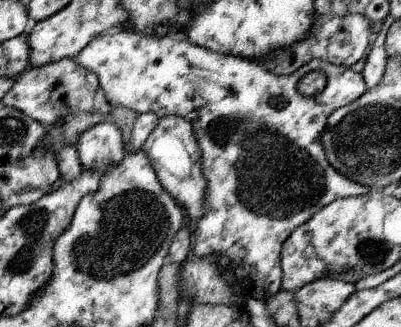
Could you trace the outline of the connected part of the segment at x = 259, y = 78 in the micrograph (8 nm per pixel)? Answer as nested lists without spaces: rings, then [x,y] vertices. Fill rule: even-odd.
[[[117,29],[113,32],[107,32],[97,36],[85,46],[84,51],[79,52],[79,54],[75,56],[75,60],[77,64],[81,64],[86,70],[93,72],[93,74],[98,77],[99,85],[105,92],[105,96],[107,96],[112,108],[115,106],[126,107],[136,111],[138,114],[151,112],[158,118],[173,114],[174,116],[185,118],[185,120],[192,125],[192,129],[195,130],[197,137],[197,144],[200,144],[201,164],[203,165],[205,180],[207,180],[205,203],[203,204],[207,212],[205,212],[205,216],[201,216],[201,220],[197,220],[197,228],[196,231],[193,232],[195,236],[195,245],[192,248],[193,255],[199,257],[210,255],[211,253],[219,253],[227,256],[227,258],[231,260],[229,270],[233,272],[239,288],[243,290],[243,294],[245,294],[248,299],[267,300],[271,296],[276,296],[277,292],[283,289],[283,247],[285,242],[288,241],[288,237],[292,236],[292,233],[296,231],[297,228],[308,223],[317,212],[321,211],[322,207],[328,206],[335,200],[345,197],[362,196],[363,194],[371,192],[365,184],[353,182],[353,180],[349,180],[347,176],[339,174],[339,172],[327,162],[327,156],[325,156],[323,144],[321,144],[321,132],[325,130],[327,118],[337,110],[337,108],[354,102],[368,91],[368,86],[365,85],[365,80],[360,70],[313,58],[313,60],[308,61],[307,64],[299,68],[296,72],[293,72],[293,74],[277,76],[277,74],[269,71],[265,68],[265,65],[259,61],[245,59],[244,57],[223,55],[196,46],[186,37],[180,36],[179,34],[167,33],[149,36],[149,34],[140,34],[130,29]],[[313,70],[323,70],[327,78],[327,84],[319,94],[315,94],[315,96],[303,96],[303,94],[297,92],[297,84],[299,84],[299,80],[301,80],[307,72],[313,72]]]

